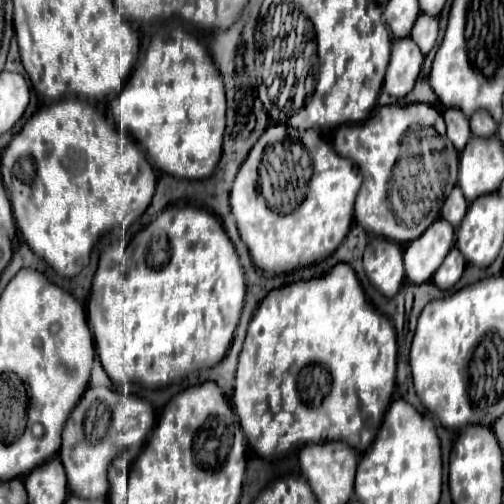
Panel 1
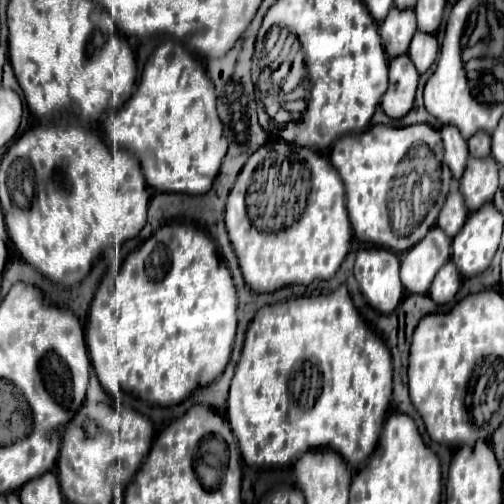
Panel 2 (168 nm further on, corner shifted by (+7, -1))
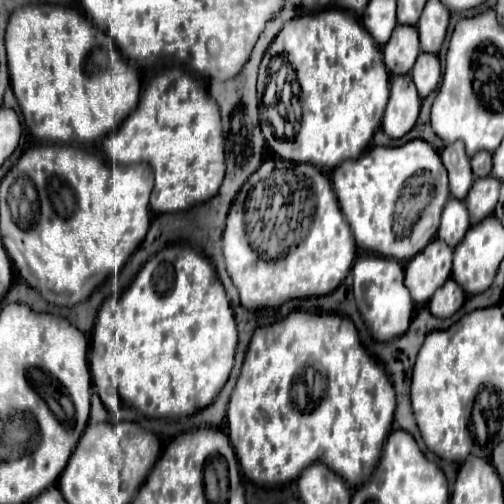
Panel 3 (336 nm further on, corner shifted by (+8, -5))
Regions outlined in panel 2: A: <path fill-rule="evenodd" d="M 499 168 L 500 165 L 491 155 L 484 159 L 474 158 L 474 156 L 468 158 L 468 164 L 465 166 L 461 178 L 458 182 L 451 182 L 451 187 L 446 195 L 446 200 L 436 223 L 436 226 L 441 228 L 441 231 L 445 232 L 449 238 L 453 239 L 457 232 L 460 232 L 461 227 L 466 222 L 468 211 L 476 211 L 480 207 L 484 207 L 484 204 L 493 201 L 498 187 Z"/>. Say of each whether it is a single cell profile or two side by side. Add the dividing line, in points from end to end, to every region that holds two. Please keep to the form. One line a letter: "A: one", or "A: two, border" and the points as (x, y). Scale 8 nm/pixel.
A: two, border (457, 182), (458, 191), (468, 210)

